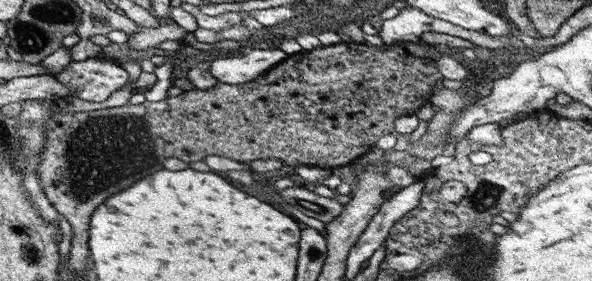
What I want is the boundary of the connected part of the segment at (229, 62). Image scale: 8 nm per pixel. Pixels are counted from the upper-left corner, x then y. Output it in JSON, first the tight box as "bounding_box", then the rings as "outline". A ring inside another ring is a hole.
{"bounding_box":[209,48,285,85],"outline":[[[252,48],[247,51],[247,53],[242,53],[241,55],[233,55],[231,57],[219,57],[213,60],[209,60],[209,72],[211,76],[215,76],[218,82],[227,85],[237,85],[239,83],[247,83],[249,80],[257,79],[261,77],[269,67],[277,65],[282,58],[285,57],[281,50],[279,49],[255,49]]]}

